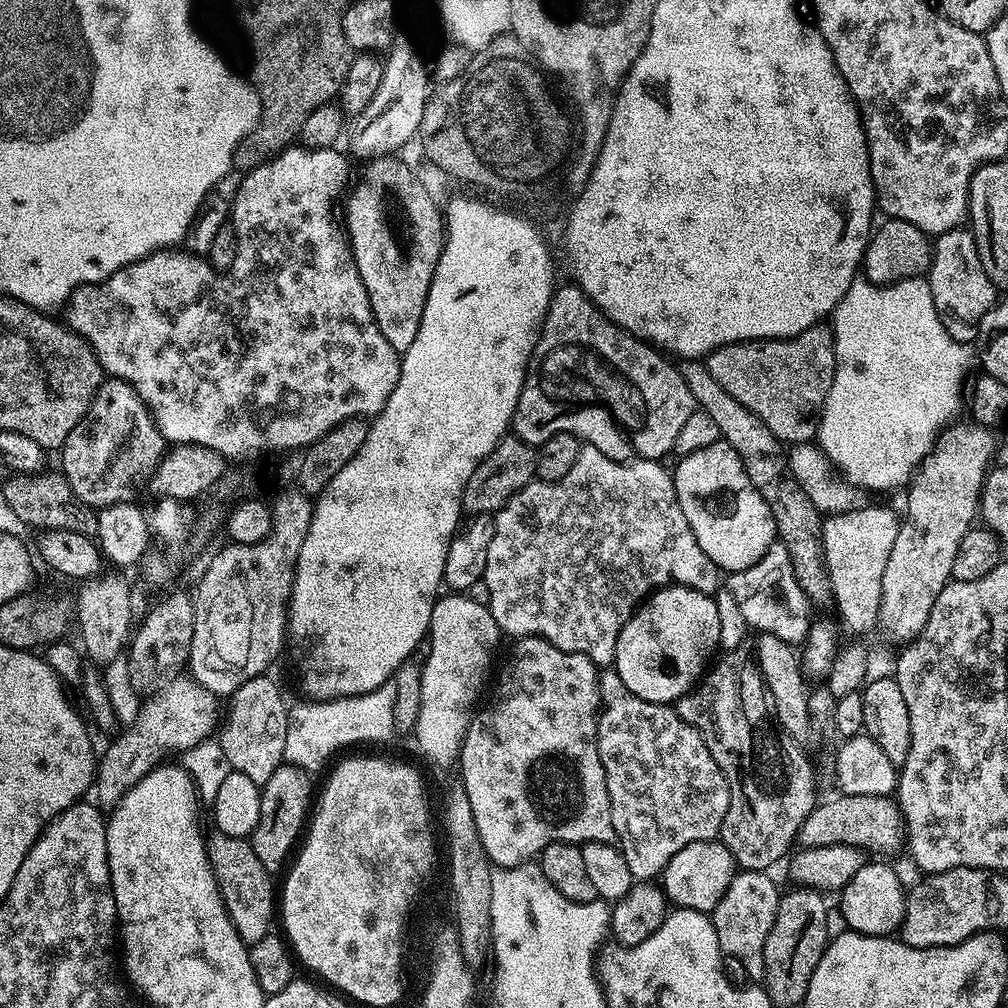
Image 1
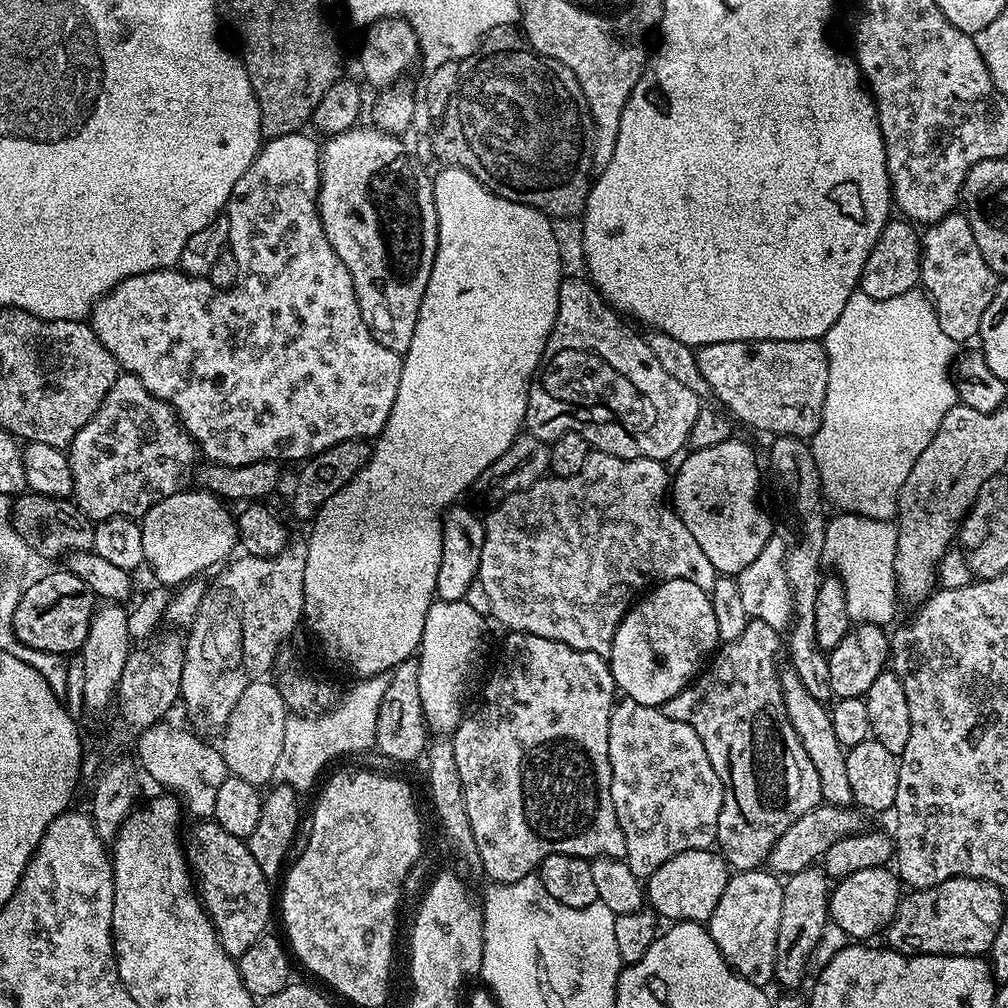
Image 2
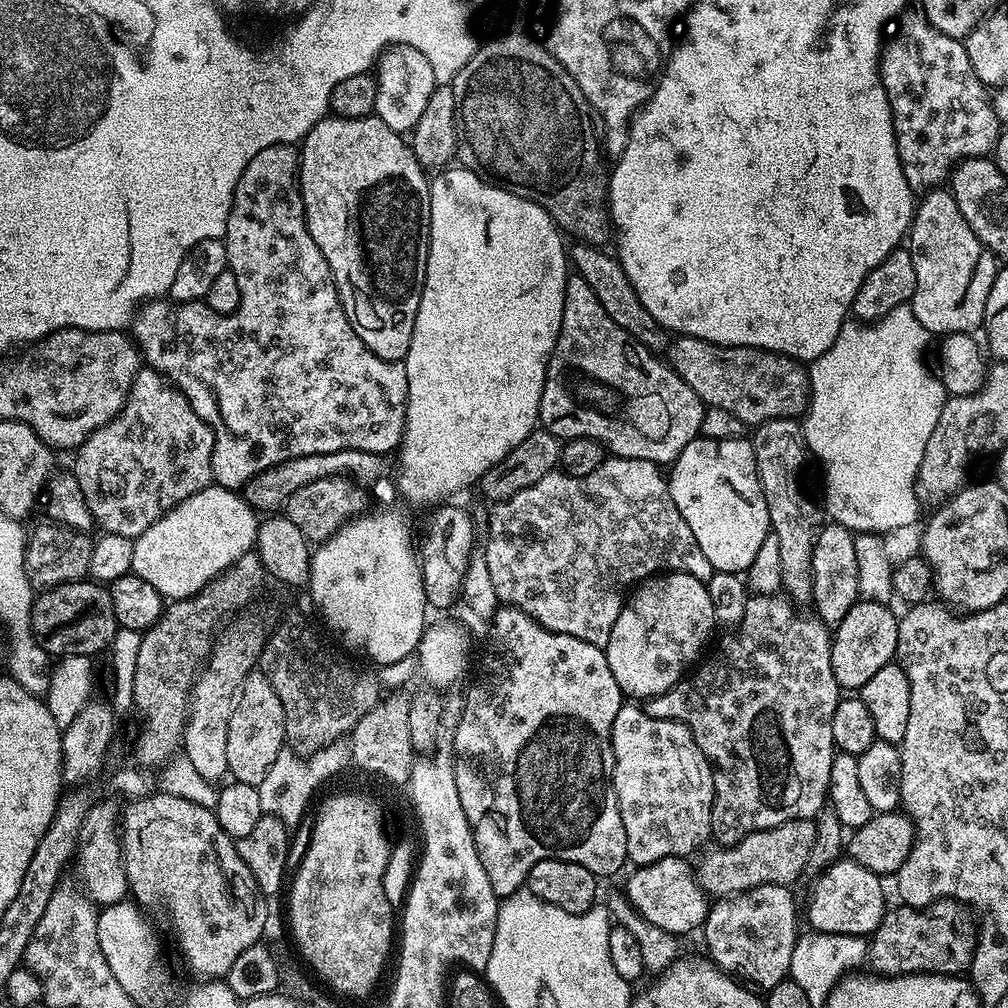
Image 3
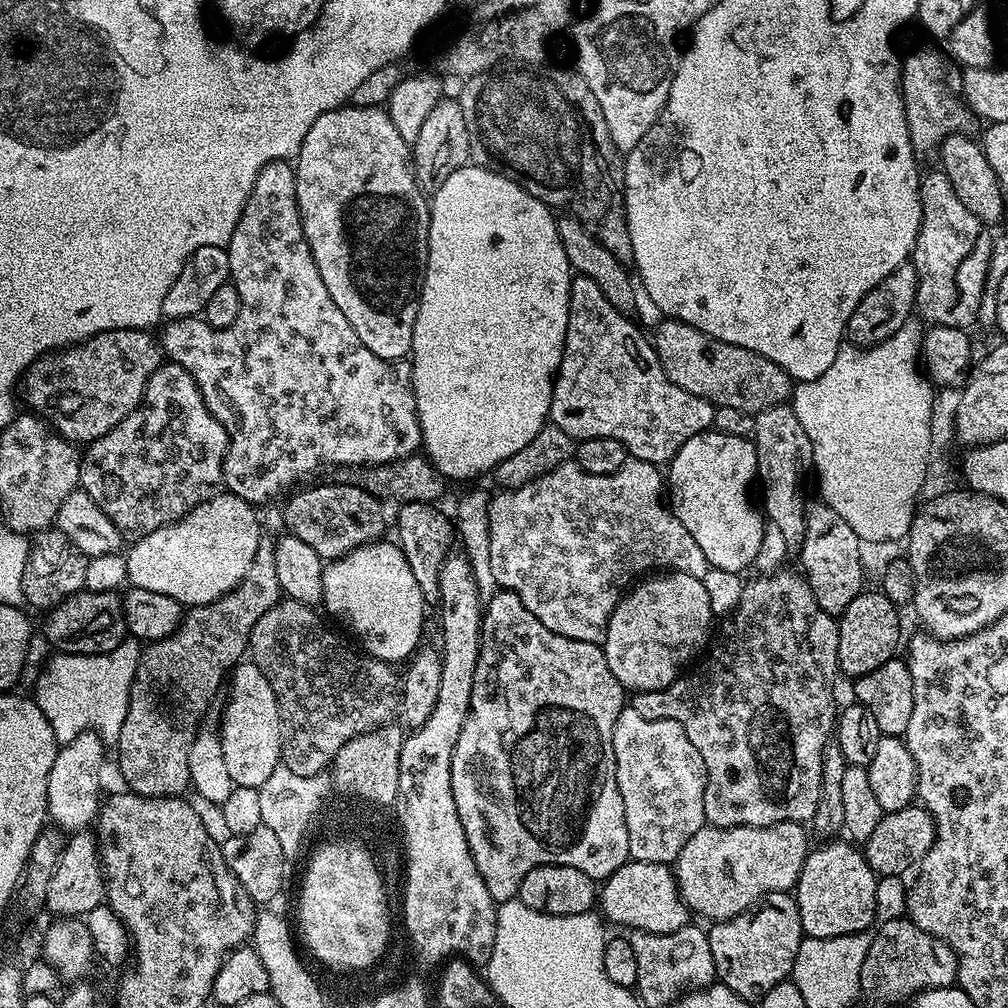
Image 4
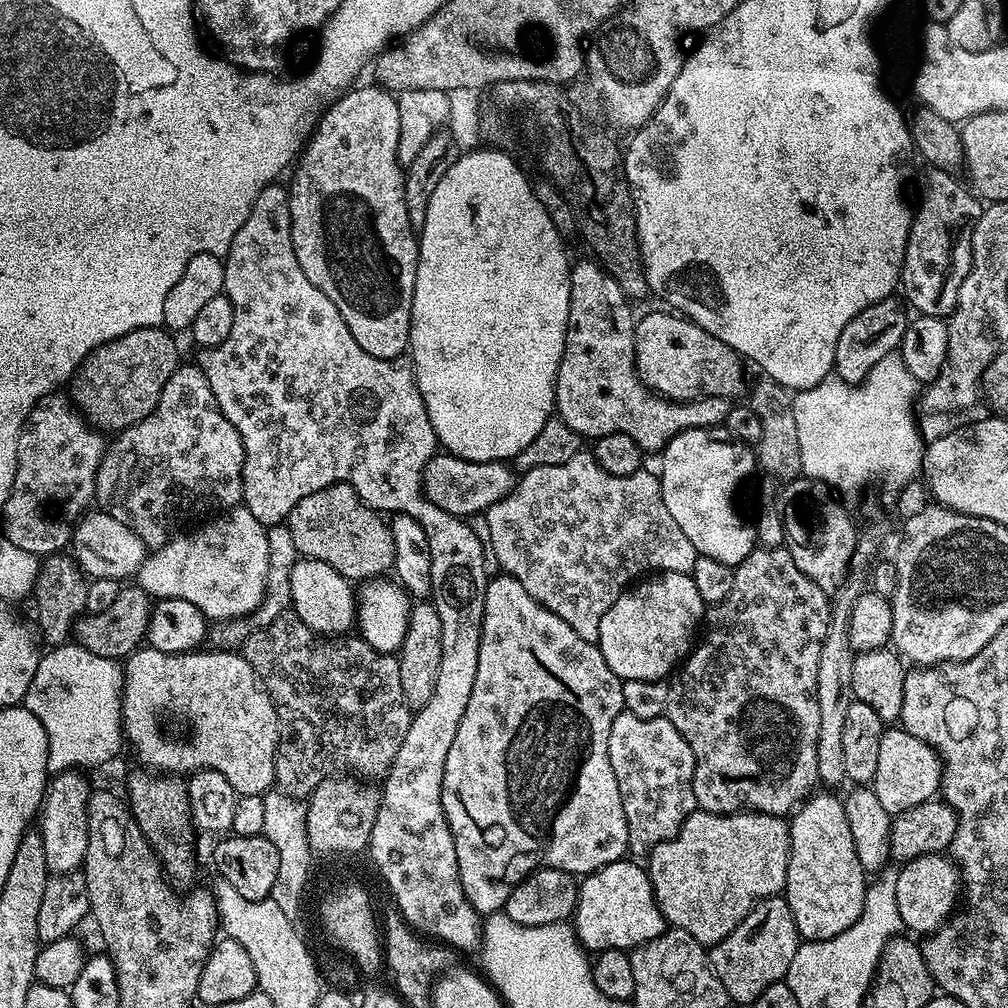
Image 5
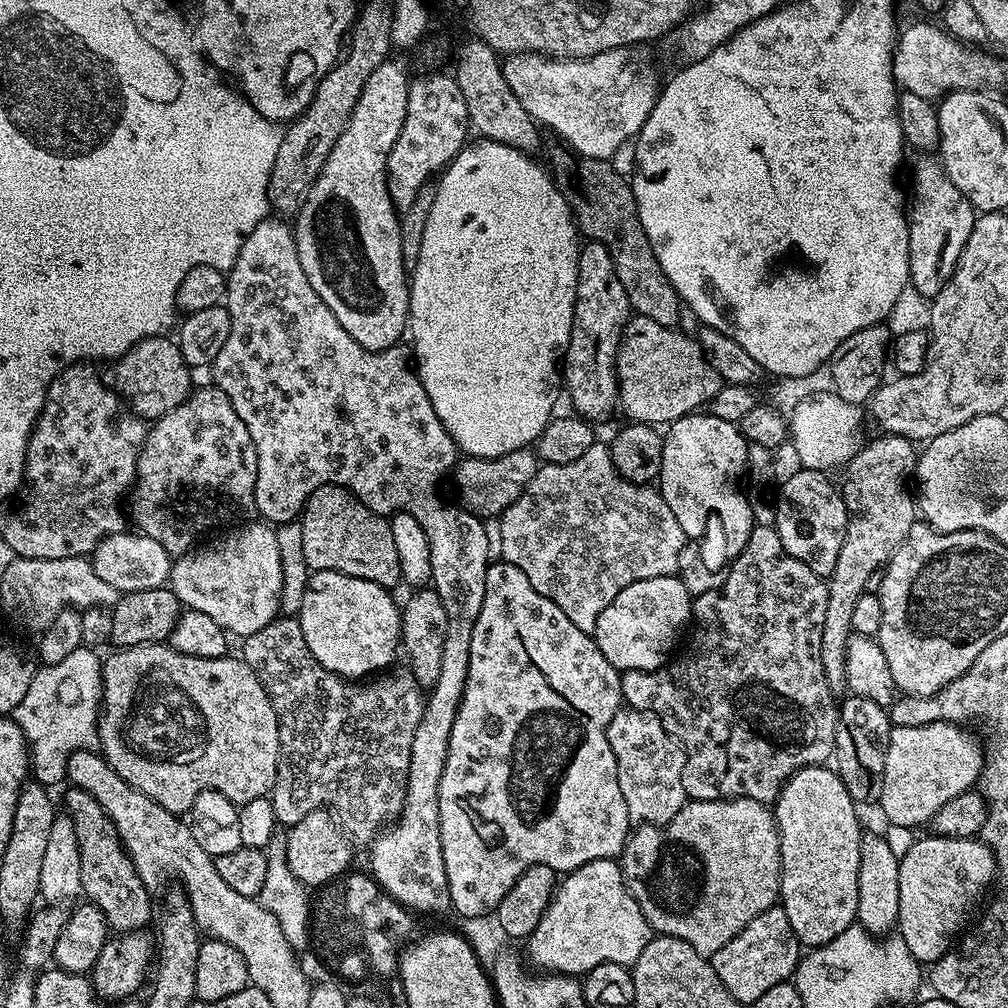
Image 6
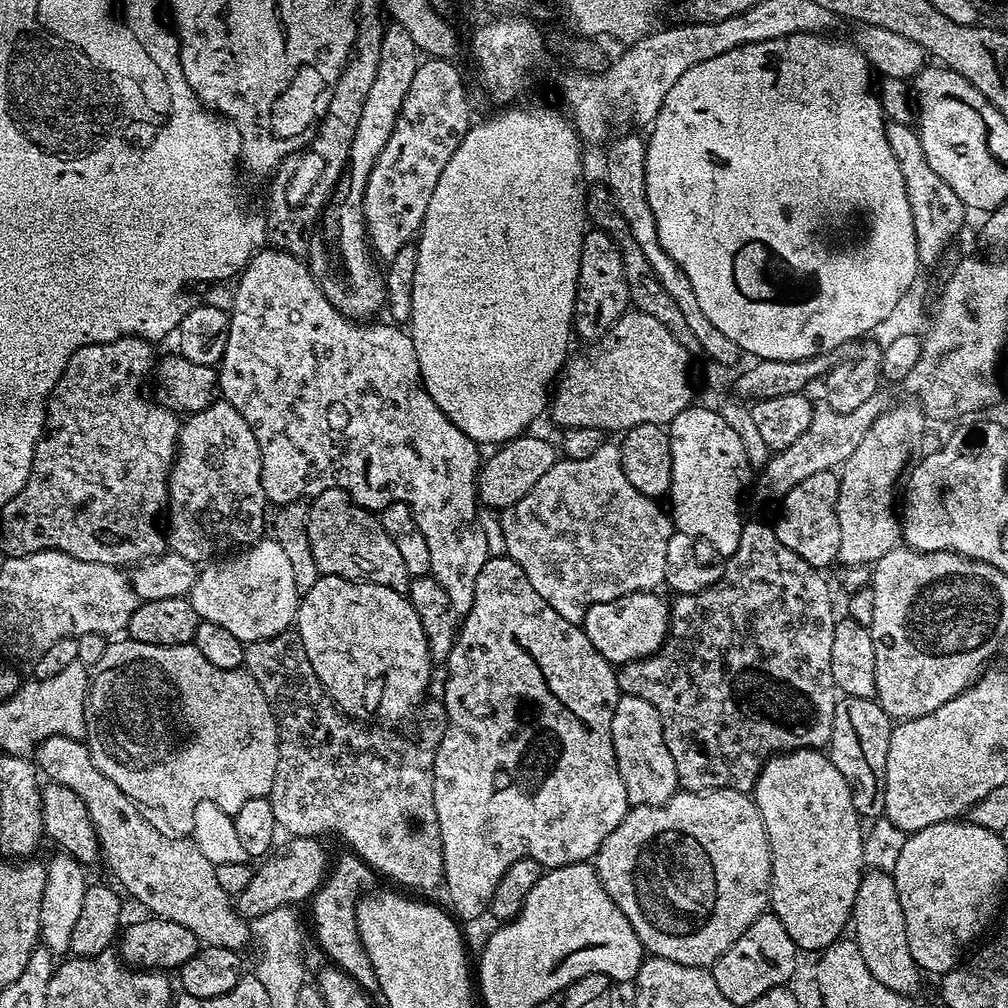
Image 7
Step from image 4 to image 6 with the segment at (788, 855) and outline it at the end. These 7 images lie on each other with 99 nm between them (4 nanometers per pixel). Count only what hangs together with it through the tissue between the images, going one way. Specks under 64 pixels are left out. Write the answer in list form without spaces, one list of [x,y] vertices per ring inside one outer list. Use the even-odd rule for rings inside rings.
[[[739,796],[737,800],[721,798],[719,800],[688,800],[674,814],[667,826],[661,830],[657,825],[645,824],[637,827],[628,837],[622,853],[622,867],[624,870],[624,880],[628,883],[628,888],[632,892],[632,897],[638,902],[646,922],[651,924],[653,933],[661,936],[673,936],[679,940],[690,942],[694,950],[698,950],[704,956],[711,958],[715,952],[722,950],[734,934],[738,934],[758,914],[762,914],[767,908],[773,907],[780,898],[780,835],[776,829],[776,817],[773,809],[768,804],[763,804],[757,800],[751,800],[745,796]]]

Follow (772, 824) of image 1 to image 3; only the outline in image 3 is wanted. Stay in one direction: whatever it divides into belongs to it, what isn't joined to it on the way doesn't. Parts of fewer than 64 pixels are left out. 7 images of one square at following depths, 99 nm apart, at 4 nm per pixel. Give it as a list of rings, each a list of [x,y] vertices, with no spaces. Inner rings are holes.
[[[784,594],[762,596],[749,595],[746,602],[746,614],[742,614],[742,622],[736,625],[734,631],[720,644],[720,649],[697,670],[685,675],[674,687],[666,690],[660,696],[653,696],[643,701],[642,707],[650,718],[659,720],[676,720],[679,724],[692,731],[694,742],[698,742],[698,750],[706,754],[709,764],[712,766],[714,778],[714,802],[712,803],[712,834],[711,839],[717,840],[717,845],[731,846],[755,832],[761,832],[767,828],[778,826],[782,822],[791,820],[812,820],[825,811],[828,799],[828,783],[830,782],[830,766],[834,755],[832,742],[832,719],[834,710],[842,698],[840,684],[834,678],[832,669],[832,636],[823,620],[811,618],[806,620],[796,612],[791,600]]]

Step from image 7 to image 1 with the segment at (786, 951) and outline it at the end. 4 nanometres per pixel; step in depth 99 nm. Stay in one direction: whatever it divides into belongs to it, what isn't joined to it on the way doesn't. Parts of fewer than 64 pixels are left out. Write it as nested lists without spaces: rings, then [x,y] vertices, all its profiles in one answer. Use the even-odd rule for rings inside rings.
[[[737,871],[726,894],[722,894],[722,902],[710,913],[721,952],[729,961],[737,960],[752,982],[763,981],[766,934],[770,934],[770,926],[774,926],[782,895],[770,877],[768,872]]]

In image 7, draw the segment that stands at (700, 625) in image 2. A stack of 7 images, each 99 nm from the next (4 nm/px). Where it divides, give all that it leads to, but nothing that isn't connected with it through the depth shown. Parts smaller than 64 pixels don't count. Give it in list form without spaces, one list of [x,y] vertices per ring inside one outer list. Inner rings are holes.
[[[659,591],[635,592],[614,602],[602,602],[590,606],[582,625],[594,650],[602,654],[613,666],[629,664],[644,656],[653,656],[670,635],[670,604],[660,597]]]

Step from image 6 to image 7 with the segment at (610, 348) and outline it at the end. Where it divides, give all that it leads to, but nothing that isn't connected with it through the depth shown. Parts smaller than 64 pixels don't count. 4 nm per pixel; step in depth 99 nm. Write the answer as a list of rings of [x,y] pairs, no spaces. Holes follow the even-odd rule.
[[[599,230],[585,231],[576,287],[574,332],[584,342],[595,342],[612,329],[619,316],[629,311],[628,287],[623,276],[622,254],[611,235]]]

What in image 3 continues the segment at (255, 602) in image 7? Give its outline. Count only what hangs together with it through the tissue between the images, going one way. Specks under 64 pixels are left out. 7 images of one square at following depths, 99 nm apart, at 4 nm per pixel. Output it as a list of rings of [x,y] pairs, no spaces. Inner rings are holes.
[[[217,484],[208,485],[176,504],[166,515],[157,518],[154,526],[146,529],[141,536],[135,537],[132,545],[132,572],[145,582],[150,582],[150,586],[154,586],[154,590],[158,590],[158,594],[165,601],[171,602],[193,596],[215,576],[220,576],[234,562],[238,562],[238,558],[253,551],[257,523],[257,511],[252,509],[237,491]]]

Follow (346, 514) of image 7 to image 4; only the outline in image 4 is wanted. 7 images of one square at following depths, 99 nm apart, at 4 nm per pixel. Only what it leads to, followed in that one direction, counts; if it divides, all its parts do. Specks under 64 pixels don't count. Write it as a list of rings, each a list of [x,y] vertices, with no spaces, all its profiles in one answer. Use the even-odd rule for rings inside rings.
[[[316,484],[313,488],[303,488],[296,490],[301,492],[293,491],[287,497],[289,500],[284,508],[284,524],[288,528],[285,529],[291,535],[302,538],[302,542],[306,542],[306,546],[310,546],[310,550],[314,550],[321,561],[338,560],[361,544],[376,542],[383,537],[380,536],[384,532],[383,518],[364,514],[367,513],[369,501],[360,500],[359,491],[348,492],[344,484]],[[347,512],[360,512],[362,515],[358,518],[346,518]]]

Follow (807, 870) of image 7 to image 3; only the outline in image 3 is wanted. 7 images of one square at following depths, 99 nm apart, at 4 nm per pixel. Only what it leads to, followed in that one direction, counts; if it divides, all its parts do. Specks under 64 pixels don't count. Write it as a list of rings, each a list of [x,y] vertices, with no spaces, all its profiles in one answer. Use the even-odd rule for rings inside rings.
[[[841,858],[831,864],[821,876],[815,877],[813,884],[816,885],[808,904],[808,920],[815,931],[868,938],[882,922],[886,903],[881,877],[858,866],[850,858]]]

